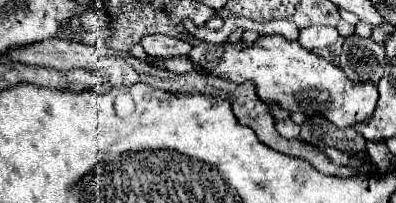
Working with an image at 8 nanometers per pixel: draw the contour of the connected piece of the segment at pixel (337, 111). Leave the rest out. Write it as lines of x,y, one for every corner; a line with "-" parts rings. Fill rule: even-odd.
261,36
257,42
253,42
251,46
245,44
197,44
191,48
191,52
187,54
195,64
199,64
203,70
211,72
213,76
221,76
225,80
231,80
235,84
241,84
245,80
251,80
255,84
257,96
265,102
265,104
279,104
281,108
289,110
289,112
303,112
307,116
311,114
319,114
329,118
329,122
333,122
339,128
347,128
353,124
361,124
367,122
375,110
377,104
377,86
373,82
353,82
345,76
345,72
335,66
333,62
325,60
319,54
313,54
311,50
305,50
299,42
289,42
283,36

